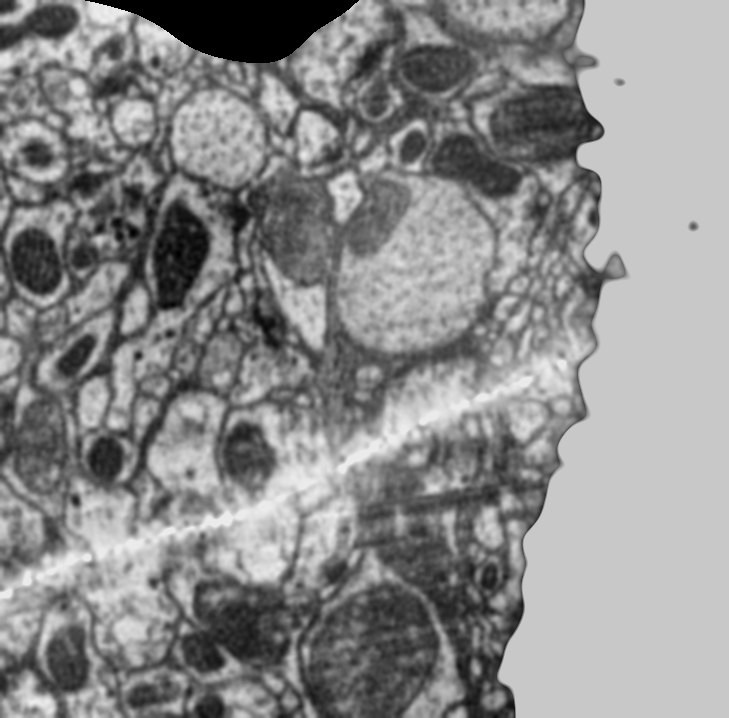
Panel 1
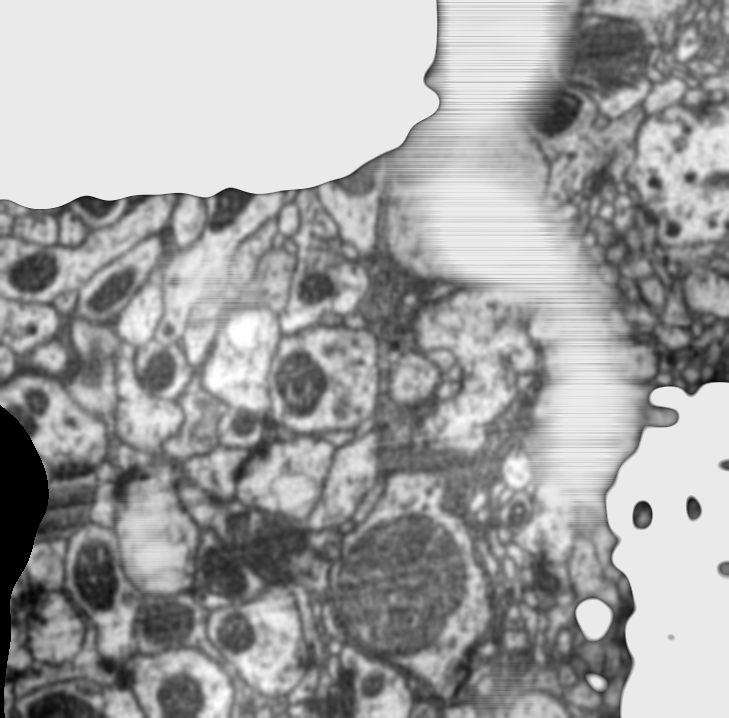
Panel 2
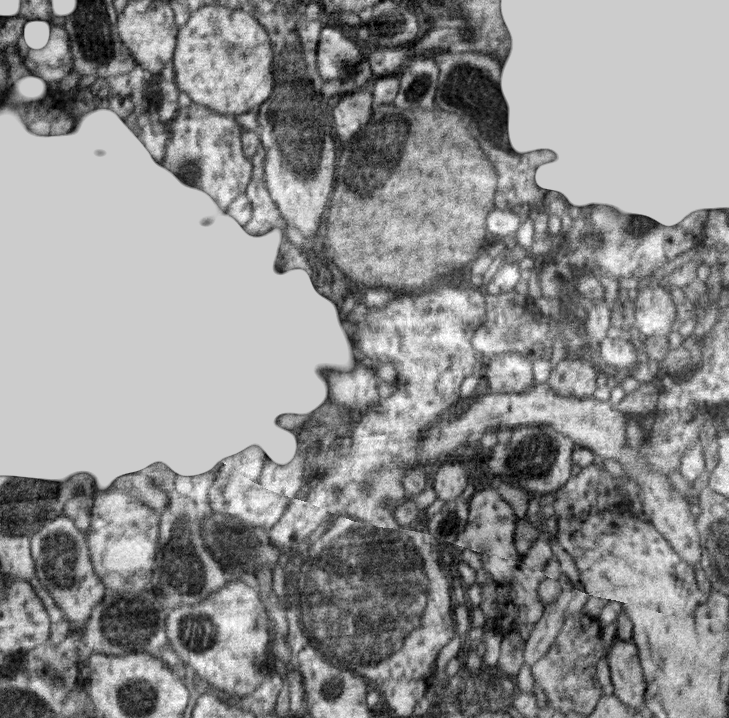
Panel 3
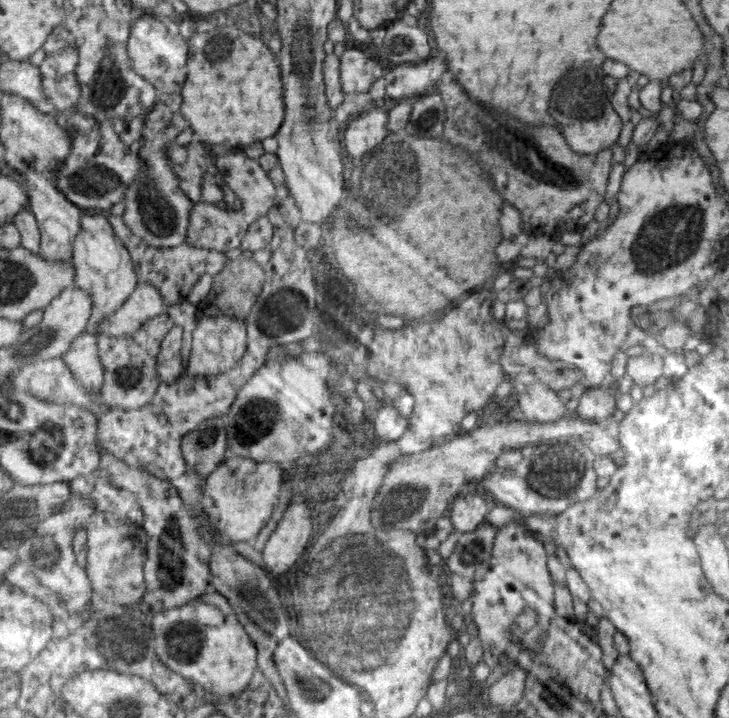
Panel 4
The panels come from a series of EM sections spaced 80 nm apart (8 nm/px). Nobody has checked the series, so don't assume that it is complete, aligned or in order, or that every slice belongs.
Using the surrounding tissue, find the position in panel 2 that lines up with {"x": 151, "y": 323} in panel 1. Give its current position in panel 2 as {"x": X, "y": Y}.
{"x": 205, "y": 241}

